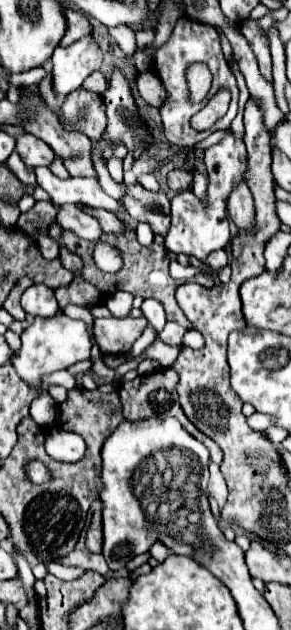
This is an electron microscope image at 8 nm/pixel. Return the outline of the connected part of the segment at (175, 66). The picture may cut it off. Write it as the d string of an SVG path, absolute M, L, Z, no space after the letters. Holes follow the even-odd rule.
M187 17L179 19L169 41L157 51L155 59L153 59L153 71L161 77L167 93L169 93L169 101L161 107L161 119L163 119L163 129L165 129L165 137L169 143L173 145L179 145L179 147L195 147L199 141L203 141L205 137L209 137L213 131L221 131L221 129L229 129L231 121L235 119L237 115L237 97L239 97L239 89L237 89L237 83L235 83L235 77L233 73L229 71L227 67L227 61L225 61L225 55L221 51L221 43L219 43L219 35L215 31L215 27L211 25L203 25L203 23L197 23L197 21L191 21ZM195 61L201 61L201 63L207 63L211 73L213 73L213 85L211 85L211 91L209 95L201 101L201 103L191 103L189 101L189 87L187 87L187 79L185 79L185 69L189 63L195 63ZM219 89L229 89L231 93L231 105L229 105L229 111L225 113L223 119L219 119L209 131L195 131L191 127L191 117L201 109L205 107L205 103L219 91Z

